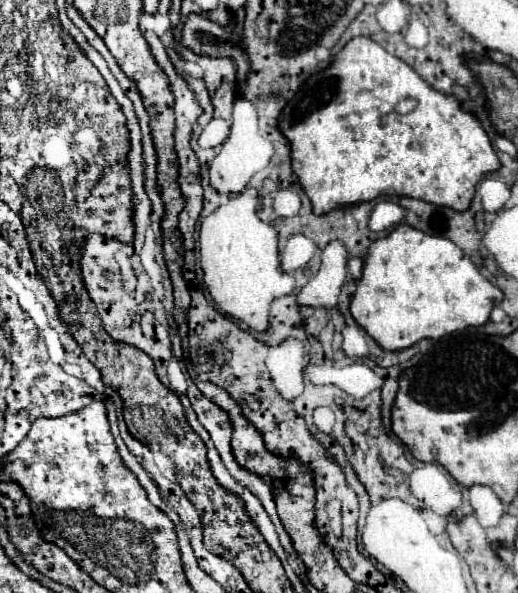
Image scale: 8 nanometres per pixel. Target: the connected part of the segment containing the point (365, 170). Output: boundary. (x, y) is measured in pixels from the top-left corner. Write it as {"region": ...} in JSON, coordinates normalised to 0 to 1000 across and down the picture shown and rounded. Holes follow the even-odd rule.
{"region":[[[680,64],[633,118],[606,125],[583,145],[544,185],[541,219],[560,233],[564,287],[602,337],[606,361],[629,361],[645,347],[710,341],[737,327],[792,331],[896,358],[907,347],[923,307],[965,283],[965,270],[927,202],[896,185],[892,172],[876,162],[826,145],[795,111],[749,91],[714,64]],[[784,165],[807,169],[807,179],[788,192],[768,192],[764,175]]]}

